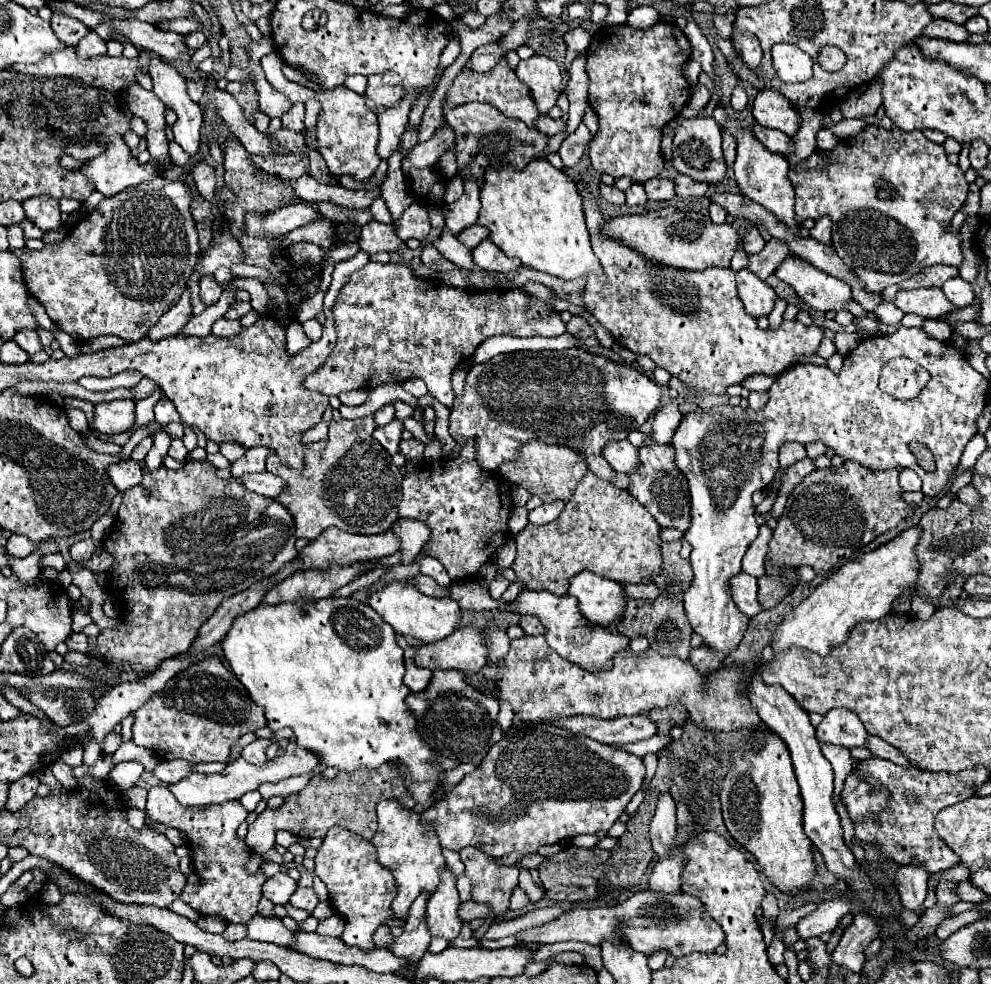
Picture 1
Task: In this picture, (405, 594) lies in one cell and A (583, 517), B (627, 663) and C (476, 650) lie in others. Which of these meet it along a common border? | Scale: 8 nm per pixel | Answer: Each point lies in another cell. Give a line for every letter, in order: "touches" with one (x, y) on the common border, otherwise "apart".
A: apart
B: apart
C: touches (442, 638)

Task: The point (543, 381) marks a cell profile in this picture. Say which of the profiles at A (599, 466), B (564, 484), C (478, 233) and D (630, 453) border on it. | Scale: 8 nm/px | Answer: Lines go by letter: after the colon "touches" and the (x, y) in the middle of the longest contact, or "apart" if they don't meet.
A: touches (591, 454)
B: touches (543, 442)
C: apart
D: touches (611, 441)

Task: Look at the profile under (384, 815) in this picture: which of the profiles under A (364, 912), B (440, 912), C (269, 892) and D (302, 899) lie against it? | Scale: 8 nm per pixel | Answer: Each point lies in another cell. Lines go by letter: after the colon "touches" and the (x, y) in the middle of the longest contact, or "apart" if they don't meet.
A: touches (389, 872)
B: touches (439, 881)
C: apart
D: apart

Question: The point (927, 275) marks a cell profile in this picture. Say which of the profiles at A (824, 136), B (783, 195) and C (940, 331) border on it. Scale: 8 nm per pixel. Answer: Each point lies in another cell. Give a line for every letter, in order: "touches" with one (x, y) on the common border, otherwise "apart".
A: apart
B: apart
C: apart

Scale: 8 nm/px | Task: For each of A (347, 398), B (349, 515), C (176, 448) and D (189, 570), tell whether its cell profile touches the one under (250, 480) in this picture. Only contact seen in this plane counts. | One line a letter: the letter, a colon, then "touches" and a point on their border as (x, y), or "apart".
A: apart
B: touches (281, 478)
C: apart
D: touches (253, 491)

